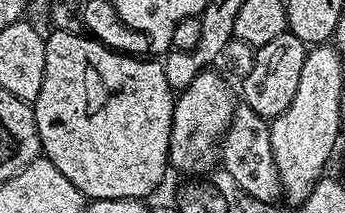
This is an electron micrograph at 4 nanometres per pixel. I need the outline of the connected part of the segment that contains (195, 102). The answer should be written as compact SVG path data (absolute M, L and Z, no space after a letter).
M209 69L202 71L185 91L180 92L174 102L171 137L169 138L169 161L175 171L177 169L189 175L187 177L203 177L206 176L203 174L213 167L216 168L219 157L217 146L233 121L234 109L237 106L228 83L221 76L211 72L212 70Z

